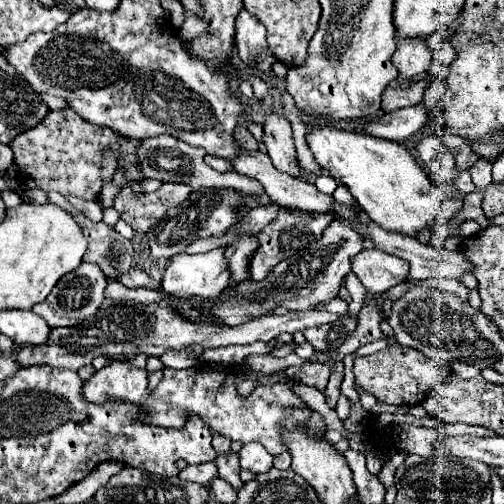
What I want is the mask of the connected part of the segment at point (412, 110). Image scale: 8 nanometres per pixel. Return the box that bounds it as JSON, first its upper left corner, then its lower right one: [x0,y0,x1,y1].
[366,103,428,141]

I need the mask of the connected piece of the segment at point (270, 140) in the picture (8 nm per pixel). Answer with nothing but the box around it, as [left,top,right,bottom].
[264,113,302,177]

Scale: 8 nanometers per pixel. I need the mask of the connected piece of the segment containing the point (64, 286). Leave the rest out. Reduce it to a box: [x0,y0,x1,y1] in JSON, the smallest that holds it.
[32,263,108,327]

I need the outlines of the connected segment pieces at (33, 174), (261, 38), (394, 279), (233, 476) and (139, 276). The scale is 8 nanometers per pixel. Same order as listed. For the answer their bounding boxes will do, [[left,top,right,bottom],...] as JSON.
[[10,109,118,201],[236,9,276,73],[352,249,408,293],[216,451,242,489],[118,269,162,291]]

